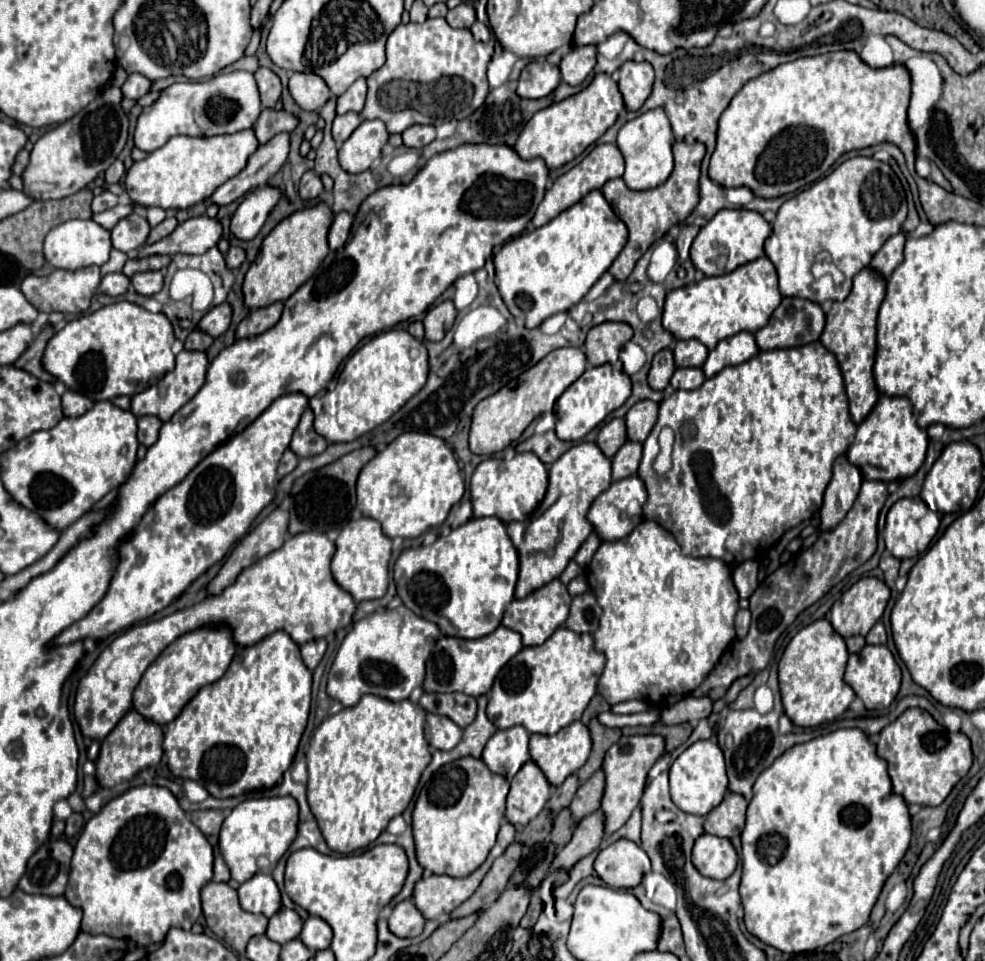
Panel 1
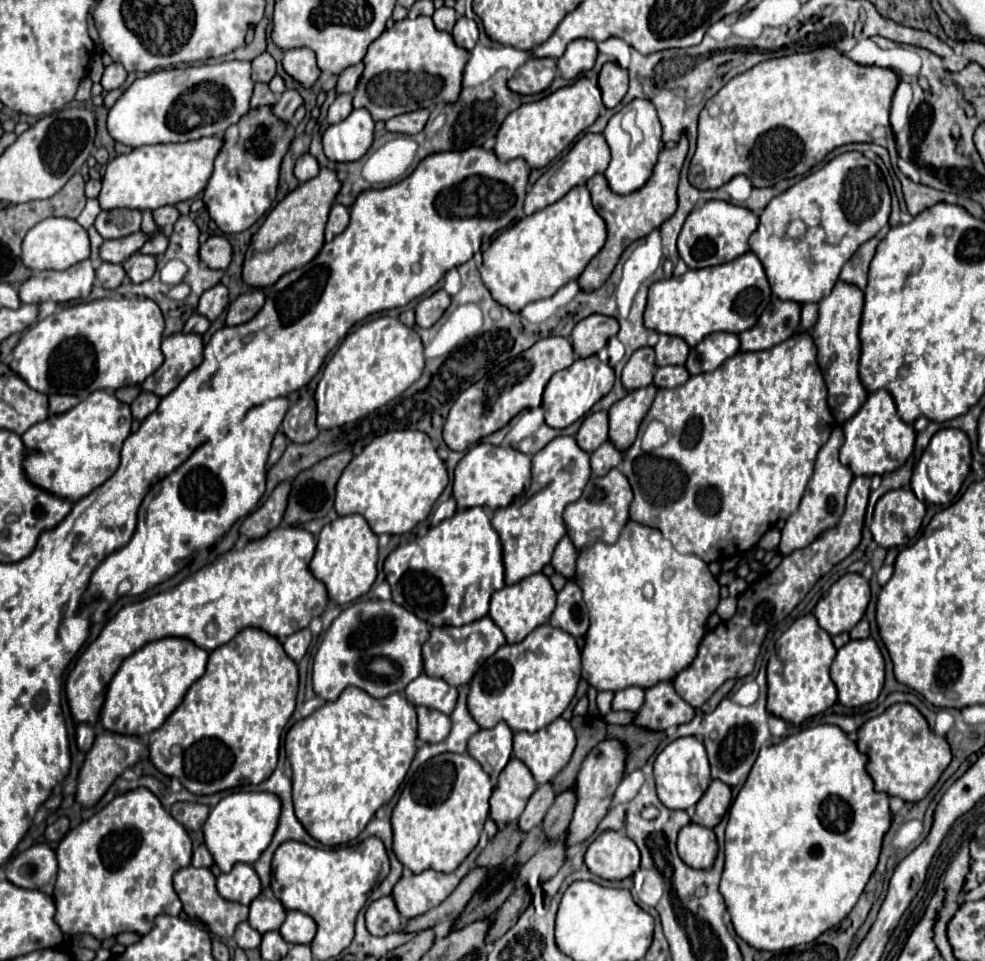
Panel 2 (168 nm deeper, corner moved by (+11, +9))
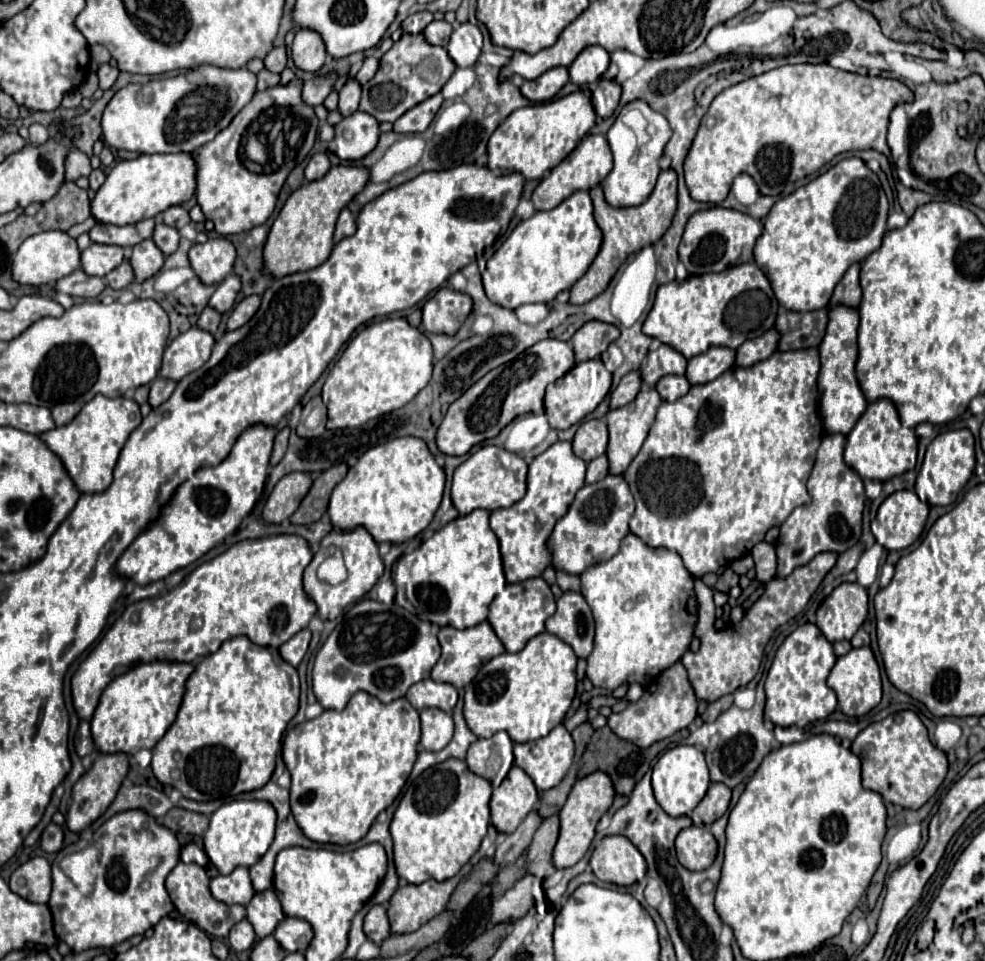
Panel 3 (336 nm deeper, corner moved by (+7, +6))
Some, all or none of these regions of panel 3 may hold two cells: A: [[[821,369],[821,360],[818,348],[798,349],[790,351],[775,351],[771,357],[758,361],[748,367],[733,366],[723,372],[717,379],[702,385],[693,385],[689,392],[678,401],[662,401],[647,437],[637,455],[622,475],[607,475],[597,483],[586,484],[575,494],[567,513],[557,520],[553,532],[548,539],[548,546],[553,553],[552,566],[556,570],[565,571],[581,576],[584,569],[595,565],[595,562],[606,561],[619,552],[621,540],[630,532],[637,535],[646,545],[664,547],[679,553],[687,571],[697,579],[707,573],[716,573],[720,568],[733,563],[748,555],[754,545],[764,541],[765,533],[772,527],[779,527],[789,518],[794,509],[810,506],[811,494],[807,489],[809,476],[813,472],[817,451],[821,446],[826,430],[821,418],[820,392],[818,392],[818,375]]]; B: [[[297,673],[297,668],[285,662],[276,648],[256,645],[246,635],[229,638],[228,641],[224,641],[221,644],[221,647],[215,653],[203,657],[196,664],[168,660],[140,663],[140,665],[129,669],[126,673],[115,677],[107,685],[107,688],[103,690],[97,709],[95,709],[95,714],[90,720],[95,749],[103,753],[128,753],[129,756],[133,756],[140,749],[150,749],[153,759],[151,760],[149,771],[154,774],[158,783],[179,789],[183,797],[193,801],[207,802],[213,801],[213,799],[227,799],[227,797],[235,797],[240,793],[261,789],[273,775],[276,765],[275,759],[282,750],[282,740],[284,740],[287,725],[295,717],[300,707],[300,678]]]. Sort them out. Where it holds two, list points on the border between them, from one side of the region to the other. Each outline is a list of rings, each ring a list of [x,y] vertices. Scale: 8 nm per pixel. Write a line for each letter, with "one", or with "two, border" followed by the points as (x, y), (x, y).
A: two, border (622, 475), (635, 503), (634, 510), (628, 520), (630, 531)
B: two, border (196, 664), (186, 681), (186, 688), (173, 722), (151, 750)

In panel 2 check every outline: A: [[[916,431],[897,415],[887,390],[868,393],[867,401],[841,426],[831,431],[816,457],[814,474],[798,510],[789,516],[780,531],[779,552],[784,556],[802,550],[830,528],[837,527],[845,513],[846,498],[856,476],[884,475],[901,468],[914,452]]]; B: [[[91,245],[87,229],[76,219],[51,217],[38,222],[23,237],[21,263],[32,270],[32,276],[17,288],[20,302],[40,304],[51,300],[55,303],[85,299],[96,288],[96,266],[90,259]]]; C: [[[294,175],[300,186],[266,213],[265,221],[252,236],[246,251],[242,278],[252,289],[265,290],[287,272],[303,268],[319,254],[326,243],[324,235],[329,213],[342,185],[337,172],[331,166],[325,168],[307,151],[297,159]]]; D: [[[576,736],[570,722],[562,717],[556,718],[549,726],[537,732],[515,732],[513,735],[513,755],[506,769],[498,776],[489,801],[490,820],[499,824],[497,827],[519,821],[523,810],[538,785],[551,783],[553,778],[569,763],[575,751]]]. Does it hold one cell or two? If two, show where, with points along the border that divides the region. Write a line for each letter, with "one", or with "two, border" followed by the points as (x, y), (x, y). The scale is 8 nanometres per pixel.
A: two, border (841, 426), (843, 441), (839, 446), (838, 456), (854, 476)
B: two, border (89, 259), (82, 259), (61, 270), (43, 269), (32, 271)
C: two, border (321, 164), (316, 175), (300, 184)
D: two, border (512, 757), (516, 757), (528, 769), (537, 785)

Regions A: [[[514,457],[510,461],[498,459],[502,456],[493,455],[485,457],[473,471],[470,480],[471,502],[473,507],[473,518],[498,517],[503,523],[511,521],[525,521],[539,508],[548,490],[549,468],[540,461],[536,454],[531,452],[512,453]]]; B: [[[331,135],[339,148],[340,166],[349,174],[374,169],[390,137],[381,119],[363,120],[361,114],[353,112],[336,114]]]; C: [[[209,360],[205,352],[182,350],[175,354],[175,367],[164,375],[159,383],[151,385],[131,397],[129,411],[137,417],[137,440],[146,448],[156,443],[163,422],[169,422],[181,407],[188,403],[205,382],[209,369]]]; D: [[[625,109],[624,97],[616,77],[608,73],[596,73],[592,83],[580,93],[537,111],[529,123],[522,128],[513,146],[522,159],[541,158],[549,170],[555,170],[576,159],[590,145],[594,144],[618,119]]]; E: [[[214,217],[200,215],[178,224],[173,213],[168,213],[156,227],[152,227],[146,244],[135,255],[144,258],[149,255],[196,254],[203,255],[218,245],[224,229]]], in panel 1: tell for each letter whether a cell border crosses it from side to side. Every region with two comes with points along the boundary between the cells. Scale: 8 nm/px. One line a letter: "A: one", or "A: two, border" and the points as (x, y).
A: one
B: two, border (362, 119), (355, 127), (353, 133), (339, 148)
C: two, border (137, 418), (139, 416), (155, 415), (163, 421)
D: one
E: two, border (179, 224), (164, 238), (146, 244)

